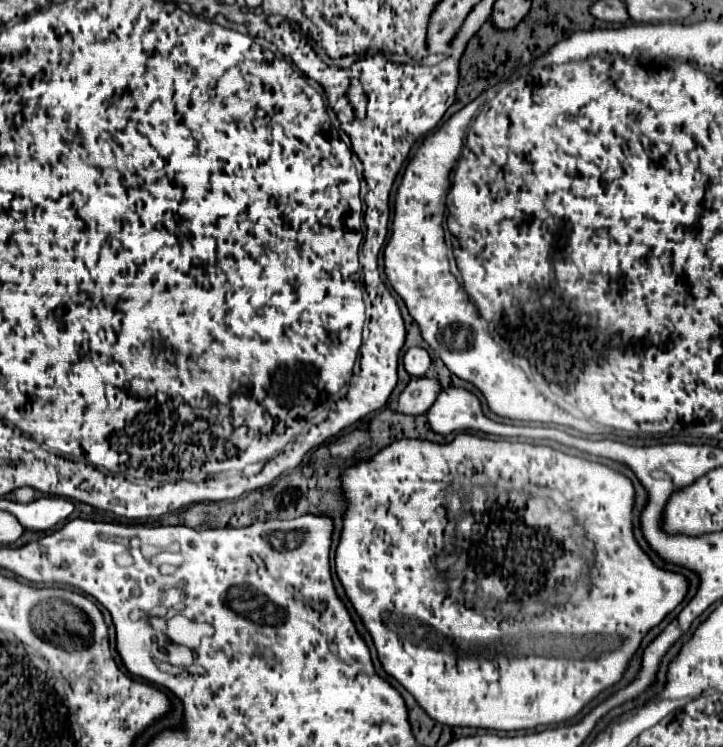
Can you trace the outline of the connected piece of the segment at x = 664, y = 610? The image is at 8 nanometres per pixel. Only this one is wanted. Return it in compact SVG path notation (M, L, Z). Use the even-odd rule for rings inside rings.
M470 432L458 435L450 445L436 445L436 443L418 441L418 439L400 439L388 447L384 447L370 461L360 461L356 467L346 469L346 473L342 475L342 485L344 485L344 491L348 497L348 511L344 515L344 529L340 535L340 545L336 549L336 573L338 573L338 577L342 577L342 585L346 589L348 599L352 601L352 605L358 611L358 615L362 617L366 629L370 631L376 651L378 651L378 657L380 657L386 673L392 675L398 683L402 683L432 719L436 719L444 725L484 727L484 729L496 729L496 731L520 731L520 729L534 729L538 725L560 723L560 721L574 717L576 713L580 713L580 709L588 701L594 699L594 695L598 695L606 687L614 685L616 681L620 681L632 653L640 647L640 641L648 633L648 629L658 625L684 599L684 595L688 591L686 577L682 577L680 573L658 569L650 561L650 557L638 547L638 543L632 535L632 521L630 521L630 509L634 505L634 489L632 489L630 479L626 479L622 473L618 473L614 469L608 469L606 465L592 463L592 461L586 461L580 457L570 457L570 455L564 455L564 453L554 451L544 445L490 441L490 439L480 439L480 437L476 437L475 433ZM466 471L472 474L471 484L469 488L461 487L463 492L463 496L460 497L461 503L464 503L466 509L472 507L474 517L478 513L482 513L476 519L480 519L478 523L482 523L484 531L488 527L488 521L494 521L492 525L498 527L498 521L500 521L498 511L502 513L502 509L506 509L506 515L504 515L506 519L502 523L502 529L490 529L490 535L488 533L484 535L484 537L490 537L490 555L488 555L490 559L486 557L478 565L478 569L480 569L478 593L454 591L452 583L450 583L450 579L454 579L450 569L442 567L442 573L440 573L440 567L436 563L436 557L448 555L445 541L446 526L449 522L446 491L448 491L448 485L454 481L454 477L464 477L462 473Z

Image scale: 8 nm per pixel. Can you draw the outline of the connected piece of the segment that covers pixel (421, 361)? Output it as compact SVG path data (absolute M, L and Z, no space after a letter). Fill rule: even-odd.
M420 347L408 349L408 351L404 353L402 361L404 361L404 369L406 369L412 377L422 377L422 375L430 369L430 365L432 365L426 349L420 349Z

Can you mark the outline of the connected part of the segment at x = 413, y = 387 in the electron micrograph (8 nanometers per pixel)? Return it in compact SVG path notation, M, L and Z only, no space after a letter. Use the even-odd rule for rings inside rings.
M422 377L422 379L412 379L406 389L400 393L398 397L398 405L396 405L396 413L404 413L404 415L422 415L426 413L426 409L434 403L434 399L438 397L436 393L440 393L438 389L438 381Z

